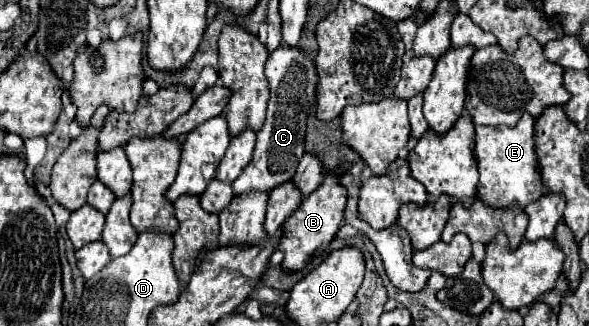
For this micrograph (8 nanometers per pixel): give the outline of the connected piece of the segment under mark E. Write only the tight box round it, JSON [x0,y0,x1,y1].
[475,115,547,209]

